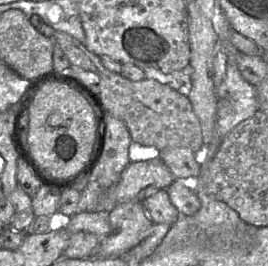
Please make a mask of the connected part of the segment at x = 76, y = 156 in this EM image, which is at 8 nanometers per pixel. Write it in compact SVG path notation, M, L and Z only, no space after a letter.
M49 82L38 91L29 110L28 146L43 174L69 181L88 167L96 145L97 125L89 101L66 84Z

